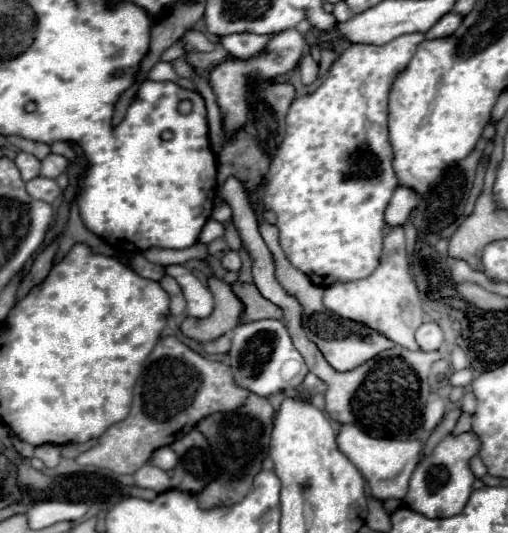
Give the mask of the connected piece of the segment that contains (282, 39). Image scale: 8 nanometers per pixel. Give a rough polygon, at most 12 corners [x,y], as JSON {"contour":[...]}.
{"contour":[[297,29],[209,71],[227,137],[245,127],[251,81],[275,81],[307,51]]}

